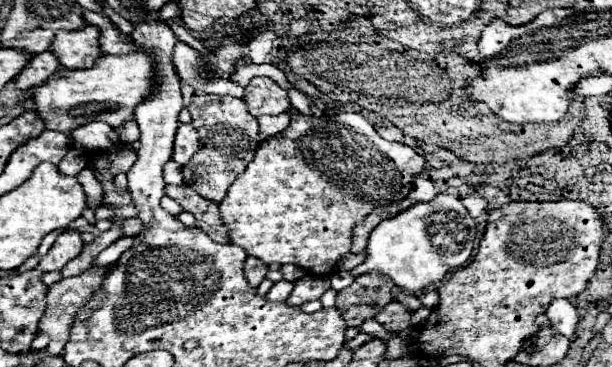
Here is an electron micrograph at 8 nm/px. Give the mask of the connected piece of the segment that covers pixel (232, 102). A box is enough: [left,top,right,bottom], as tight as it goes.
[181,95,261,203]

